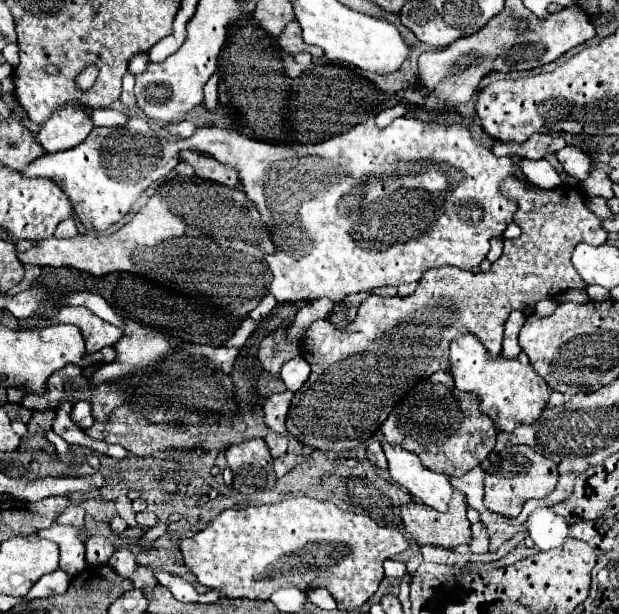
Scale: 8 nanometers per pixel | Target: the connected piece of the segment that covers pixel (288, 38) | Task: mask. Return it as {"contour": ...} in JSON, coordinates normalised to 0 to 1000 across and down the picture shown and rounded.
{"contour":[[[477,33],[467,36],[464,46],[457,49],[457,55],[454,55],[454,62],[451,62],[451,75],[454,75],[454,81],[464,85],[464,88],[499,85],[499,88],[509,91],[509,94],[522,91],[522,81],[519,81],[519,78],[512,78],[512,75],[499,75],[499,72],[489,68],[489,62],[486,62],[486,42],[483,42]]]}

